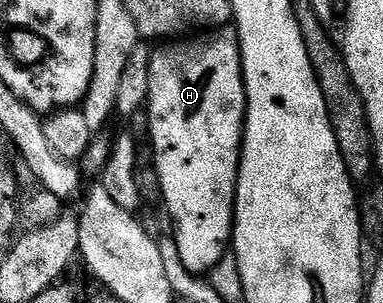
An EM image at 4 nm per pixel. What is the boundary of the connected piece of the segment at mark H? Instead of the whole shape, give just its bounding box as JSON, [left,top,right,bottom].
[146,24,248,275]

